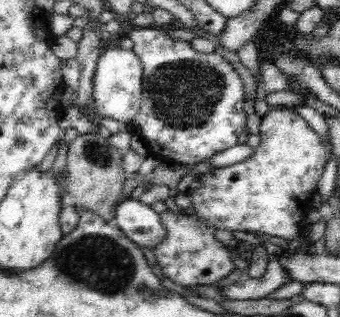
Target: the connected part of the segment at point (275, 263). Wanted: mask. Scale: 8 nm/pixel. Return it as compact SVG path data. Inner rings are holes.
M278 254L269 255L266 274L260 278L242 276L241 279L230 286L222 289L222 294L227 300L256 300L267 297L272 292L278 290L284 282L283 267L280 265Z

